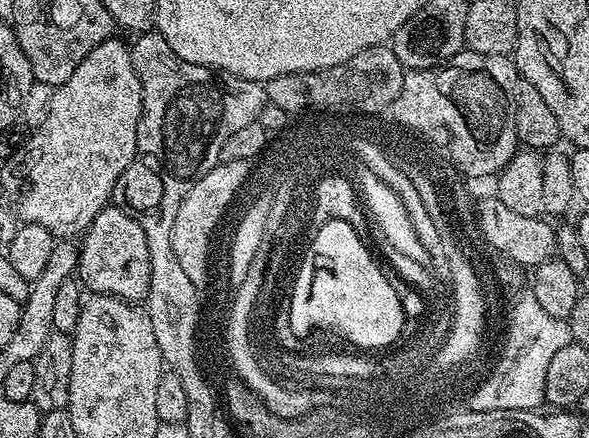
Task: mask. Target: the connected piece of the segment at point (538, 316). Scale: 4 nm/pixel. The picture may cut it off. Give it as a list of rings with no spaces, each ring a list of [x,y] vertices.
[[[525,295],[518,301],[519,307],[515,312],[515,322],[512,322],[511,341],[508,342],[507,352],[504,354],[503,363],[496,370],[495,377],[492,377],[482,390],[479,390],[474,398],[474,410],[481,412],[489,409],[523,409],[539,410],[544,405],[545,396],[545,376],[549,369],[549,364],[553,360],[553,355],[569,341],[569,331],[566,321],[557,316],[549,316],[541,304],[533,296]]]

